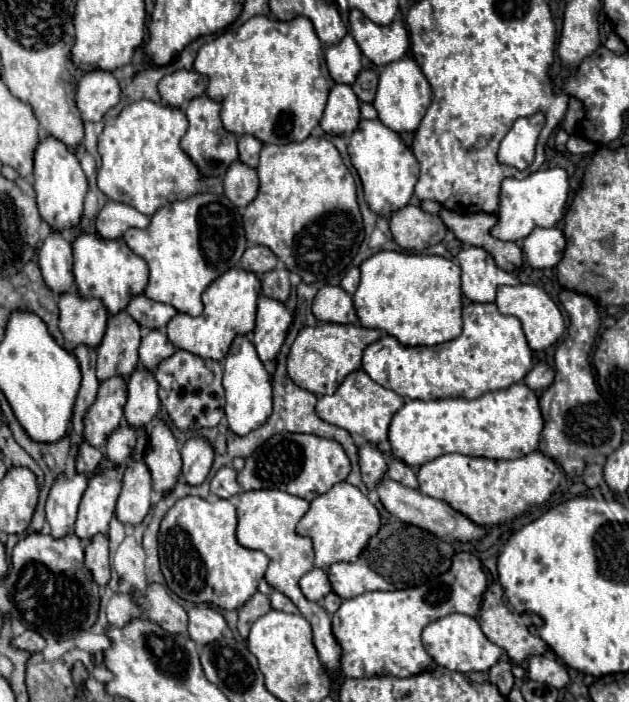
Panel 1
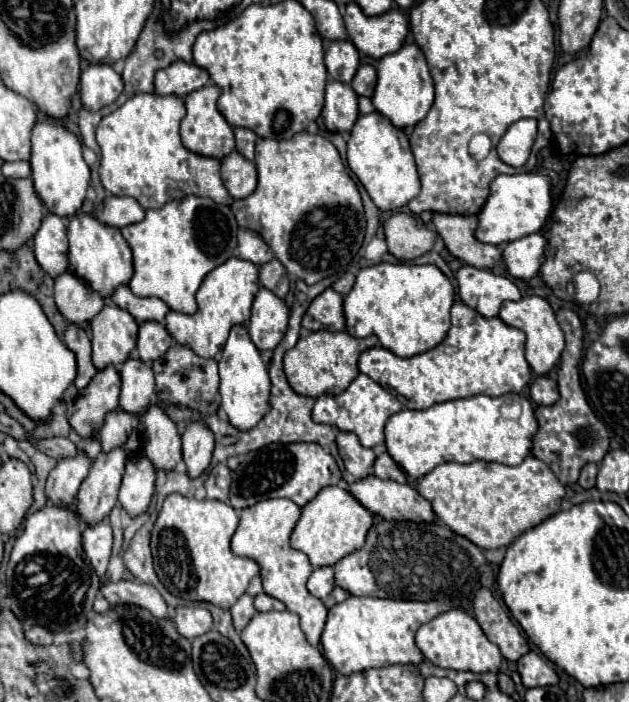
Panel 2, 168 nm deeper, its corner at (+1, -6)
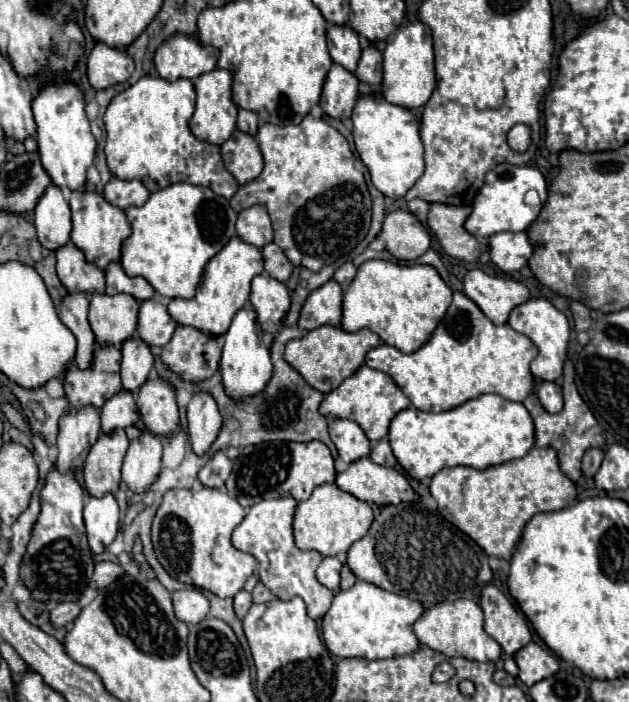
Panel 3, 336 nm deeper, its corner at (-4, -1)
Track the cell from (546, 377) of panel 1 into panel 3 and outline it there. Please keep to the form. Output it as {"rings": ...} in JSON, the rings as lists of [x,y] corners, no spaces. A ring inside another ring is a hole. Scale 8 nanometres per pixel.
{"rings":[[[543,381],[537,389],[537,397],[541,401],[541,405],[549,411],[549,413],[559,413],[563,409],[563,393],[561,387],[553,381]]]}

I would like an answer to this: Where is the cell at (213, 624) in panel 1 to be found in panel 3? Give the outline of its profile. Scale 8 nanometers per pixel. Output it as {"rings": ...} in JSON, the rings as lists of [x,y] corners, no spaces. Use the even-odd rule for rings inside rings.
{"rings":[[[195,587],[175,591],[173,593],[173,607],[175,607],[177,619],[187,625],[197,625],[209,615],[209,601]]]}

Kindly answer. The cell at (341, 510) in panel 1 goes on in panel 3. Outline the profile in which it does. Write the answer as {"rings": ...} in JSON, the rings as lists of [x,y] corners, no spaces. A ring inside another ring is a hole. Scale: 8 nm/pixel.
{"rings":[[[325,483],[319,485],[307,501],[301,501],[297,505],[293,519],[295,545],[303,551],[315,549],[323,557],[343,555],[355,541],[359,541],[369,531],[371,523],[373,523],[373,509],[365,501],[359,501],[351,493],[339,489],[337,485]]]}

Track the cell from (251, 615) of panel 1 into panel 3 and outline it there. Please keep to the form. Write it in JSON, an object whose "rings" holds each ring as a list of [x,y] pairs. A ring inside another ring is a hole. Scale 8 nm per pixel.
{"rings":[[[241,589],[241,591],[233,597],[233,601],[235,601],[235,615],[237,615],[239,619],[243,619],[243,617],[245,617],[245,613],[249,611],[249,607],[253,605],[251,593],[247,593],[245,589]]]}

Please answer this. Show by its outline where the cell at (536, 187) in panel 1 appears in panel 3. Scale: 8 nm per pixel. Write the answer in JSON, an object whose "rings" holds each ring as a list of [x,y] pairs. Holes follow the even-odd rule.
{"rings":[[[501,163],[485,175],[485,185],[473,199],[473,211],[465,223],[465,229],[479,239],[487,239],[501,231],[527,231],[529,225],[539,217],[545,199],[547,183],[539,169]]]}

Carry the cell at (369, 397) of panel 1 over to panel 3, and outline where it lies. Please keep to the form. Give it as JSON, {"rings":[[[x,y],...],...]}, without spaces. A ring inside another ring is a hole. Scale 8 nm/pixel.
{"rings":[[[363,365],[355,371],[353,377],[347,377],[337,389],[333,389],[331,393],[325,395],[325,399],[321,401],[319,413],[325,415],[327,419],[351,419],[351,421],[359,423],[361,429],[365,431],[365,435],[369,437],[369,441],[375,443],[375,441],[387,437],[391,419],[401,409],[407,409],[409,405],[411,405],[409,397],[395,385],[395,381],[389,375]]]}

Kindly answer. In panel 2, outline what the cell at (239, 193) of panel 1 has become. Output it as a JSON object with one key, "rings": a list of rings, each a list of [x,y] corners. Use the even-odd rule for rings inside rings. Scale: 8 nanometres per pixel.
{"rings":[[[232,150],[222,160],[222,182],[232,198],[240,200],[254,192],[256,188],[256,164],[246,160],[238,150]]]}

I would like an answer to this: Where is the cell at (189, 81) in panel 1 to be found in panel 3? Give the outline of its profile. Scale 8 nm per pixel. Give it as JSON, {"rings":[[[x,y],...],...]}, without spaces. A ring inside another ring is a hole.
{"rings":[[[173,35],[169,37],[169,41],[165,41],[157,53],[155,53],[155,67],[157,73],[161,77],[165,77],[167,81],[177,81],[177,77],[185,77],[185,79],[197,79],[203,73],[209,73],[217,67],[217,49],[213,47],[203,47],[201,43],[197,43],[193,37],[185,37],[185,35]]]}

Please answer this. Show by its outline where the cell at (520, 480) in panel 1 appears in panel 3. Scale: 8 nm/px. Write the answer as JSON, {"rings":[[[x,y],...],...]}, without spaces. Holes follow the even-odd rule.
{"rings":[[[533,447],[525,457],[507,463],[491,465],[487,469],[473,467],[443,467],[433,475],[429,485],[431,495],[437,499],[439,513],[457,529],[467,533],[487,555],[509,559],[515,543],[529,517],[553,509],[565,509],[575,503],[575,483],[559,469],[557,453],[551,447]]]}

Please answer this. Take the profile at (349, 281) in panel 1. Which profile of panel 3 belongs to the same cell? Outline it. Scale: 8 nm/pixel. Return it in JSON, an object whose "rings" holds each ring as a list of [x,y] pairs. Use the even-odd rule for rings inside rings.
{"rings":[[[343,263],[337,271],[335,271],[335,281],[343,287],[343,289],[347,289],[349,287],[349,283],[355,279],[355,273],[357,273],[357,267],[353,265],[353,263]]]}

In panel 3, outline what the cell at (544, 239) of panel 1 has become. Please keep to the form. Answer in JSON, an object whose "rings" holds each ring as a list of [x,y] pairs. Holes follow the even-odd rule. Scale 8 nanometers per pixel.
{"rings":[[[495,233],[489,237],[491,261],[505,273],[519,271],[533,255],[533,245],[527,233]]]}

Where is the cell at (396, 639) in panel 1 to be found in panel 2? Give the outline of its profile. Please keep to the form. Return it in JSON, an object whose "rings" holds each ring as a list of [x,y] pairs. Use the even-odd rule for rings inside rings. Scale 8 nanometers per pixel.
{"rings":[[[348,596],[344,602],[328,610],[328,620],[322,632],[324,658],[340,672],[352,674],[368,668],[394,664],[420,664],[422,652],[414,644],[416,630],[438,614],[464,606],[460,600],[450,602],[412,602],[412,600],[382,600],[368,596]]]}

